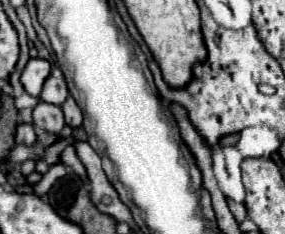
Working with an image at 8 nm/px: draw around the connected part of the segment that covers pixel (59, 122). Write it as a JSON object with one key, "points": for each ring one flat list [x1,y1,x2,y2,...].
{"points":[[39,101,37,107,33,109,33,125,49,131,49,133,55,133,59,135,61,129,65,127,65,121,63,121,63,111,59,105,49,105,45,101]]}

